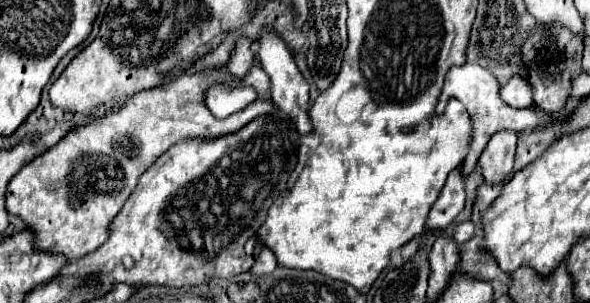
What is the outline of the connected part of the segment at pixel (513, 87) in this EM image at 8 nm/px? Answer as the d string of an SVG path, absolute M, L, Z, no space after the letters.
M515 75L507 85L501 87L501 97L511 107L529 107L533 103L533 87L527 77Z

